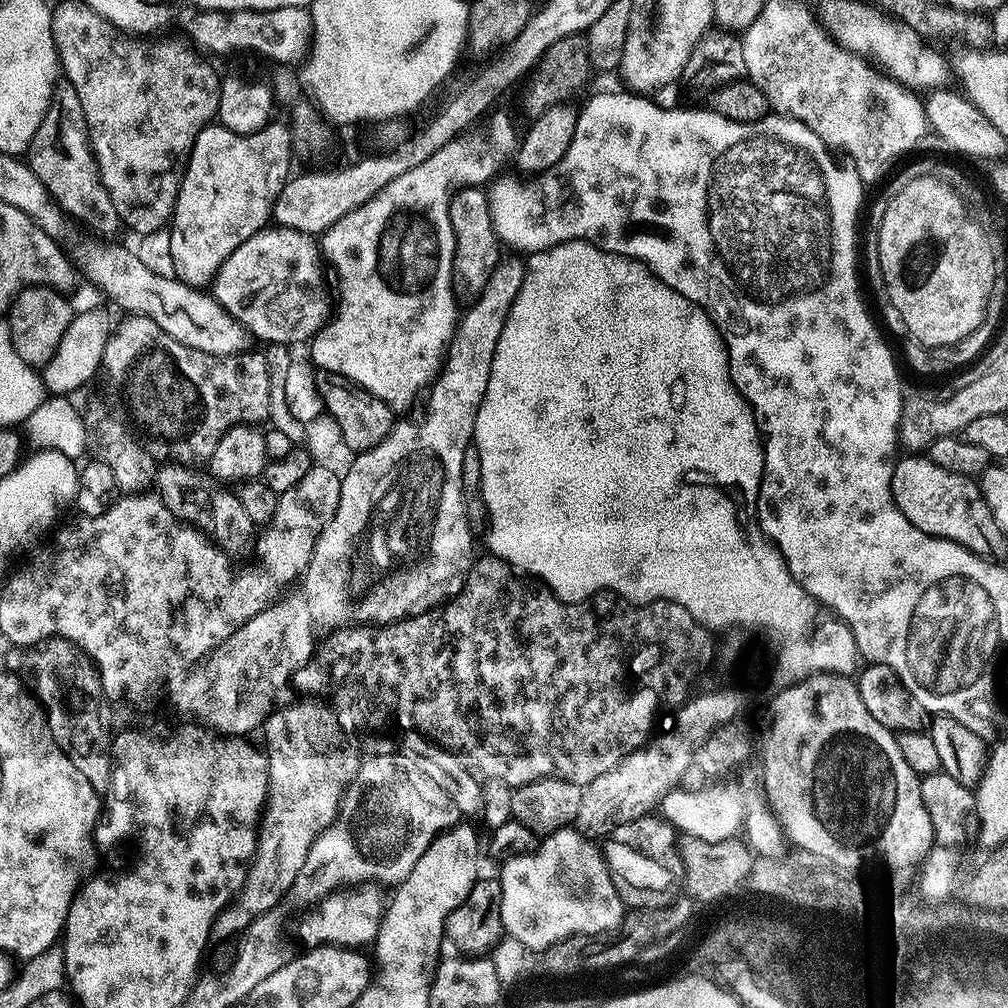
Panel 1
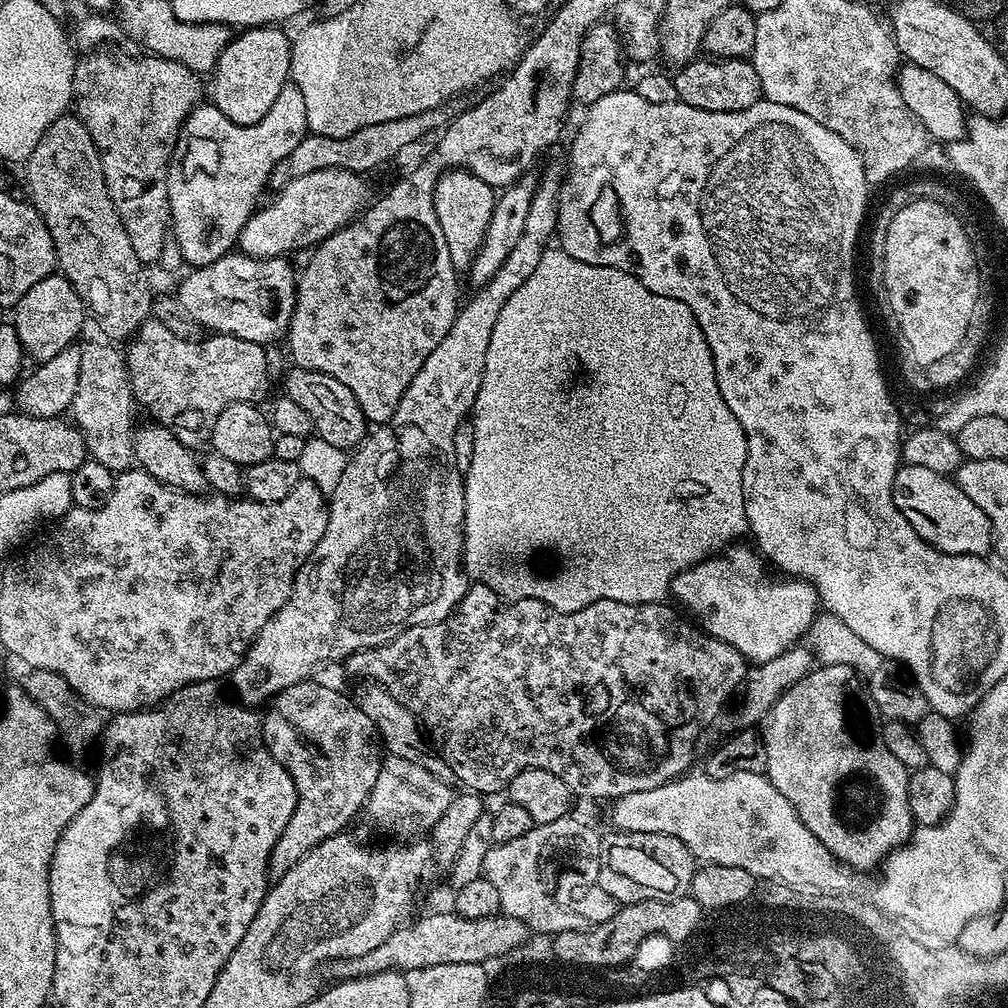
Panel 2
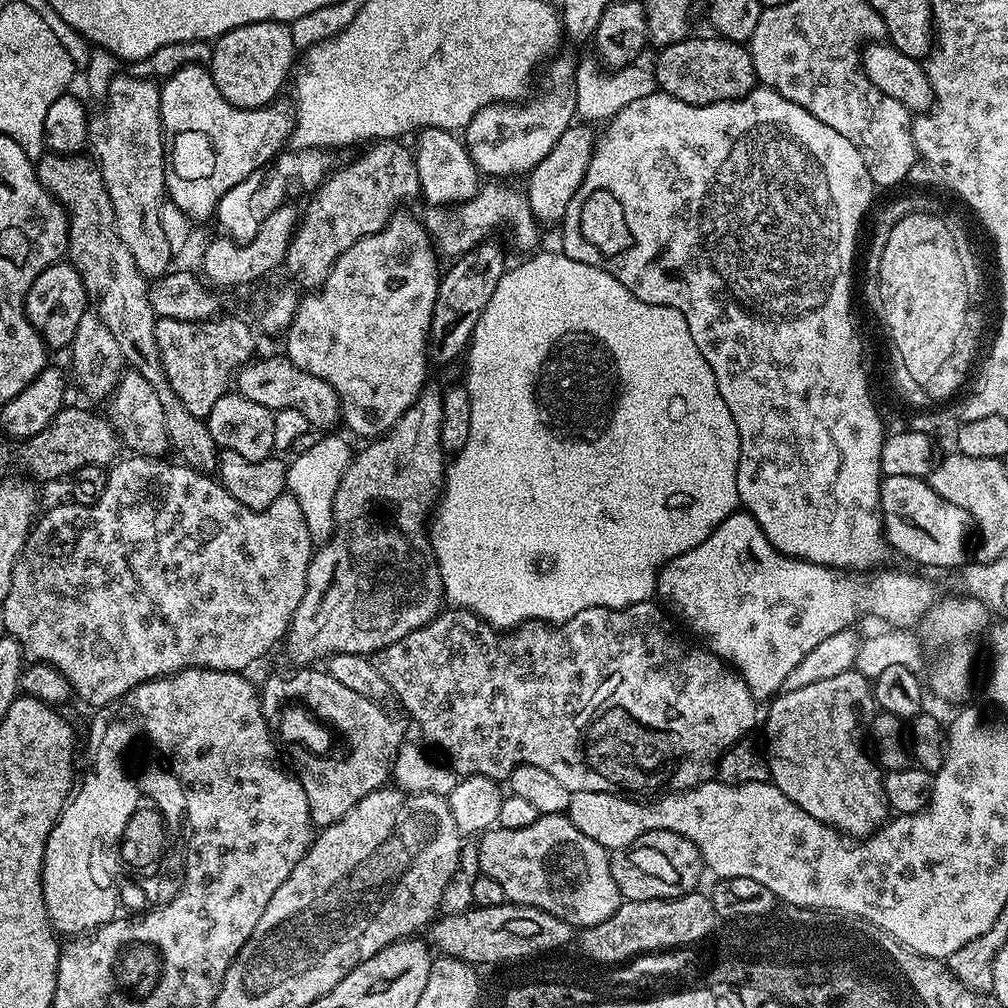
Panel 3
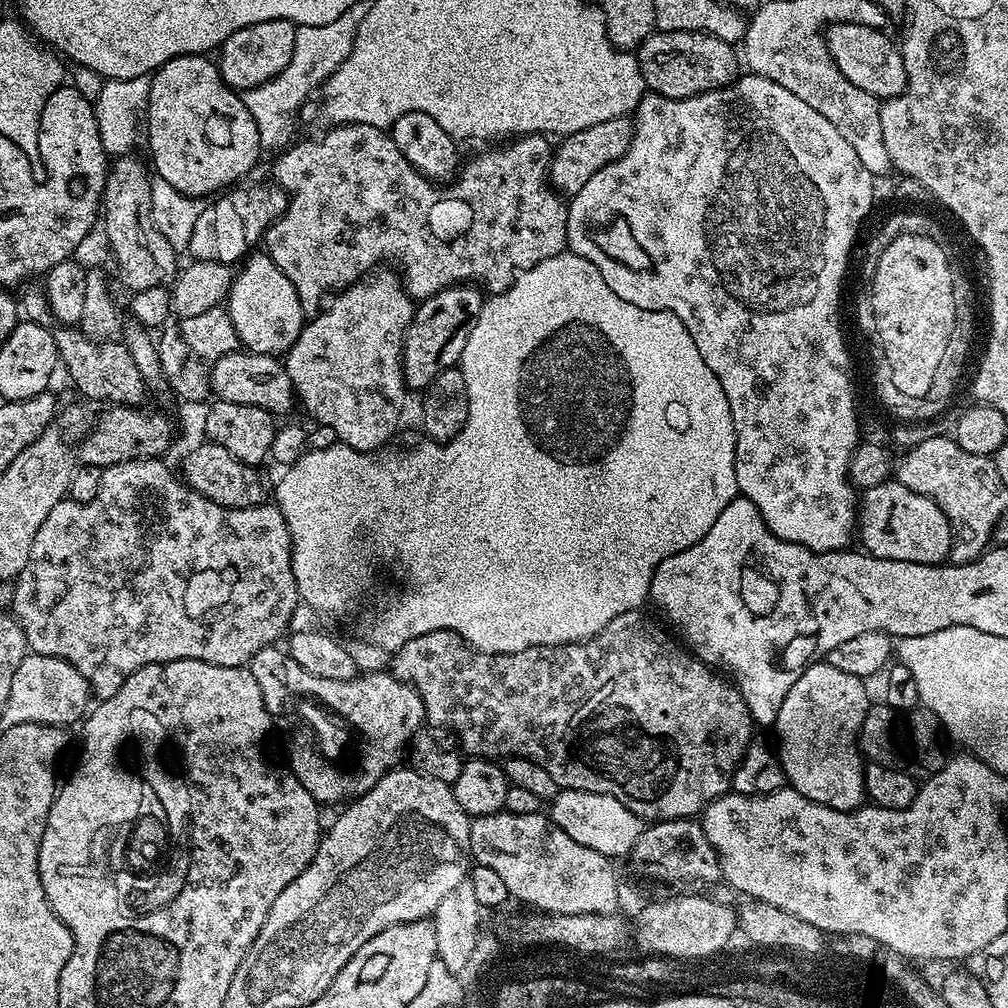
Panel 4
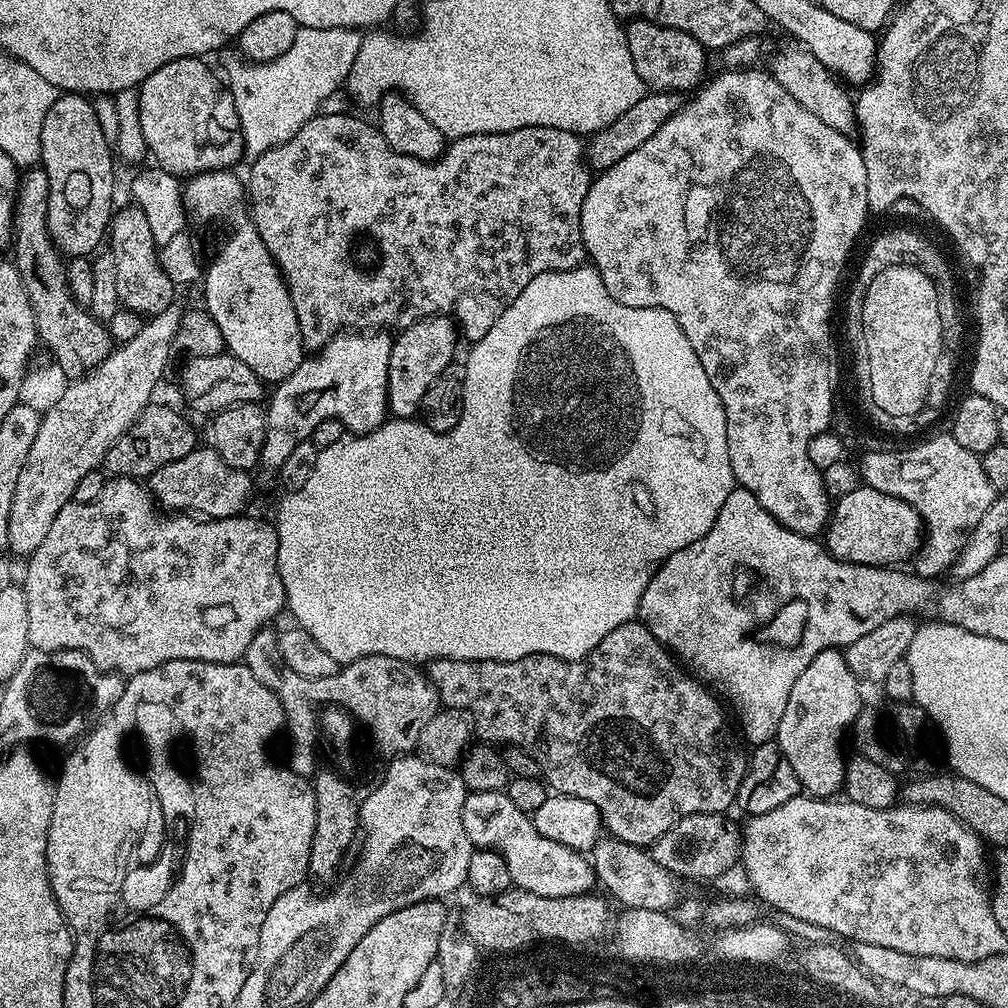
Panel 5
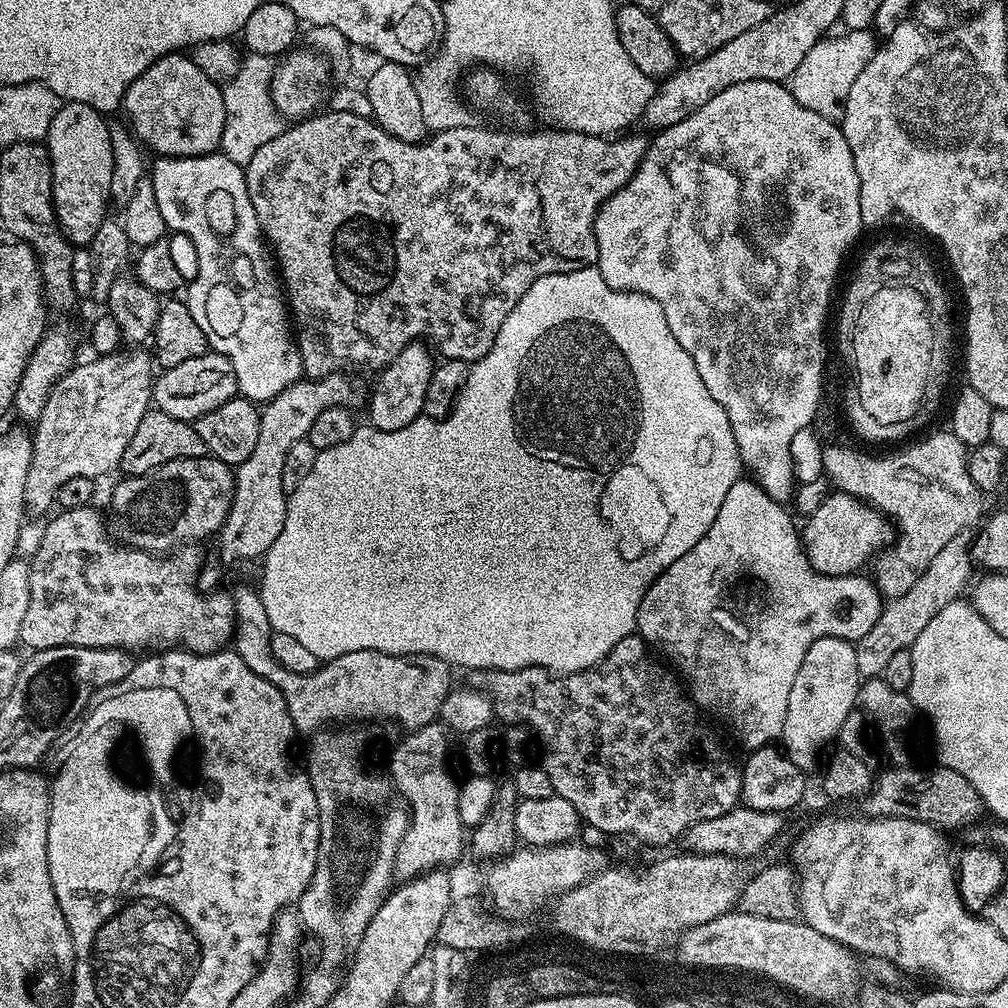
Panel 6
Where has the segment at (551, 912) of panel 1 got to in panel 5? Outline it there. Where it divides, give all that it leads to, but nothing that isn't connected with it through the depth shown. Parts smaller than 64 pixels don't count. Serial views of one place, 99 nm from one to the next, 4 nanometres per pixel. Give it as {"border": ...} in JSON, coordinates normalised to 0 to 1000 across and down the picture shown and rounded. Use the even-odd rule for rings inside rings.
{"border":[[[503,785],[465,786],[458,800],[458,820],[469,842],[485,841],[502,851],[506,871],[513,881],[544,891],[562,891],[586,886],[592,880],[586,852],[565,839],[558,839],[558,835],[534,827],[527,809],[514,804],[514,800],[506,796]]]}

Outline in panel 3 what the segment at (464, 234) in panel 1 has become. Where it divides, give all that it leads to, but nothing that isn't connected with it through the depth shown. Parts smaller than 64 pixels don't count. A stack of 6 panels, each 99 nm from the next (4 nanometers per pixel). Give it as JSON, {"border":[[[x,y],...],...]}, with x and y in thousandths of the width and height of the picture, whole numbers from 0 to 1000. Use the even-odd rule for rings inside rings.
{"border":[[[418,127],[411,146],[413,157],[413,172],[417,182],[417,194],[425,197],[429,204],[451,204],[461,202],[475,188],[478,182],[477,172],[472,166],[472,162],[466,157],[464,146],[460,144],[457,136],[450,131],[443,131],[441,127]]]}

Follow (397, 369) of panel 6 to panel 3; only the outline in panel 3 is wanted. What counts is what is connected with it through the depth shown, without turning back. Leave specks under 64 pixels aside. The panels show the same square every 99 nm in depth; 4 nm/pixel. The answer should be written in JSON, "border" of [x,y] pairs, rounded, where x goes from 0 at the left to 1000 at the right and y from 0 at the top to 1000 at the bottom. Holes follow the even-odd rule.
{"border":[[[485,236],[479,242],[470,244],[464,250],[451,255],[448,262],[437,275],[435,296],[431,300],[431,310],[425,328],[425,352],[430,358],[444,361],[454,353],[459,354],[465,341],[468,340],[470,323],[474,323],[474,315],[478,315],[478,308],[482,308],[482,300],[493,286],[498,272],[502,269],[500,250]]]}

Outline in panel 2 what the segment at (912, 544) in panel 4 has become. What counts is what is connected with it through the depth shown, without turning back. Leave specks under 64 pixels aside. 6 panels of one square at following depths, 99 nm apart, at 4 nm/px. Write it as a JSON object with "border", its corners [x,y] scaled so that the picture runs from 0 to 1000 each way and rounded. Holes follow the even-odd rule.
{"border":[[[897,460],[887,470],[885,489],[887,502],[891,502],[909,529],[931,547],[959,552],[976,552],[985,547],[982,514],[966,502],[944,472],[927,470],[927,466],[919,466],[919,462]]]}

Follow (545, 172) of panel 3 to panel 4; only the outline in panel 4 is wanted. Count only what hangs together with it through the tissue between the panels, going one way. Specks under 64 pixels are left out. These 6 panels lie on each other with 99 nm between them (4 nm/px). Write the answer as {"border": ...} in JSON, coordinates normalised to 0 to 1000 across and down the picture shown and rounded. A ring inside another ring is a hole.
{"border":[[[623,115],[605,117],[605,121],[593,121],[590,125],[581,125],[581,129],[573,129],[569,133],[559,136],[551,144],[548,153],[548,164],[544,170],[544,177],[549,187],[556,191],[557,195],[566,196],[593,173],[605,161],[613,161],[617,153],[627,140],[629,123]]]}

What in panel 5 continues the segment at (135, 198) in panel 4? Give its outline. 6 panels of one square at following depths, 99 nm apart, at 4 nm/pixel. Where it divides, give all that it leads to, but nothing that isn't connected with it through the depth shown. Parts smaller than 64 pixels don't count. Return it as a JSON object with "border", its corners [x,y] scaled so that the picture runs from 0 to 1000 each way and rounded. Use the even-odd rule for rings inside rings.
{"border":[[[126,205],[120,210],[118,207],[112,213],[105,235],[106,249],[113,256],[113,284],[117,284],[117,296],[122,305],[130,310],[138,310],[140,314],[150,315],[173,301],[177,286],[171,281],[165,268],[161,268],[157,243],[153,240],[153,232],[149,232],[145,212],[141,212],[137,205]]]}

